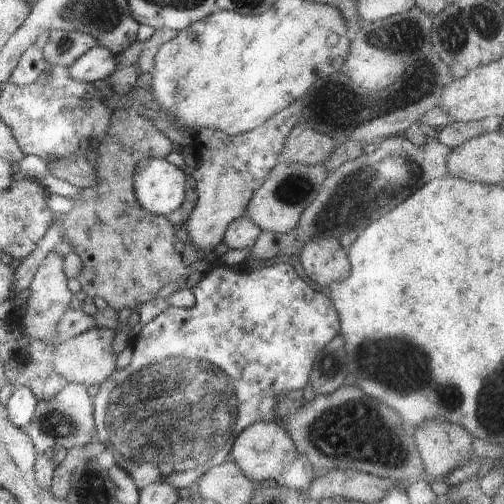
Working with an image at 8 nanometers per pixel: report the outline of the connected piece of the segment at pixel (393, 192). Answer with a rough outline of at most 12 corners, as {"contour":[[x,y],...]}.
{"contour":[[354,144],[298,225],[261,231],[245,264],[338,239],[437,177],[452,149]]}

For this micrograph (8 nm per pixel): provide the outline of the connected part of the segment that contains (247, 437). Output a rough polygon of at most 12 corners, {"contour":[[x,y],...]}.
{"contour":[[279,421],[247,427],[229,459],[250,481],[302,493],[311,465]]}

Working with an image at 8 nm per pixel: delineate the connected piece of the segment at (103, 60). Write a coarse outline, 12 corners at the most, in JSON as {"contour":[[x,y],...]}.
{"contour":[[96,46],[67,70],[71,80],[93,84],[108,78],[115,56]]}

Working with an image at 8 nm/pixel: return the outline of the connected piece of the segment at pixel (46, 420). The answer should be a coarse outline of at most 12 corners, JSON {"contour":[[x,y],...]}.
{"contour":[[68,383],[24,430],[35,452],[96,434],[92,391]]}

